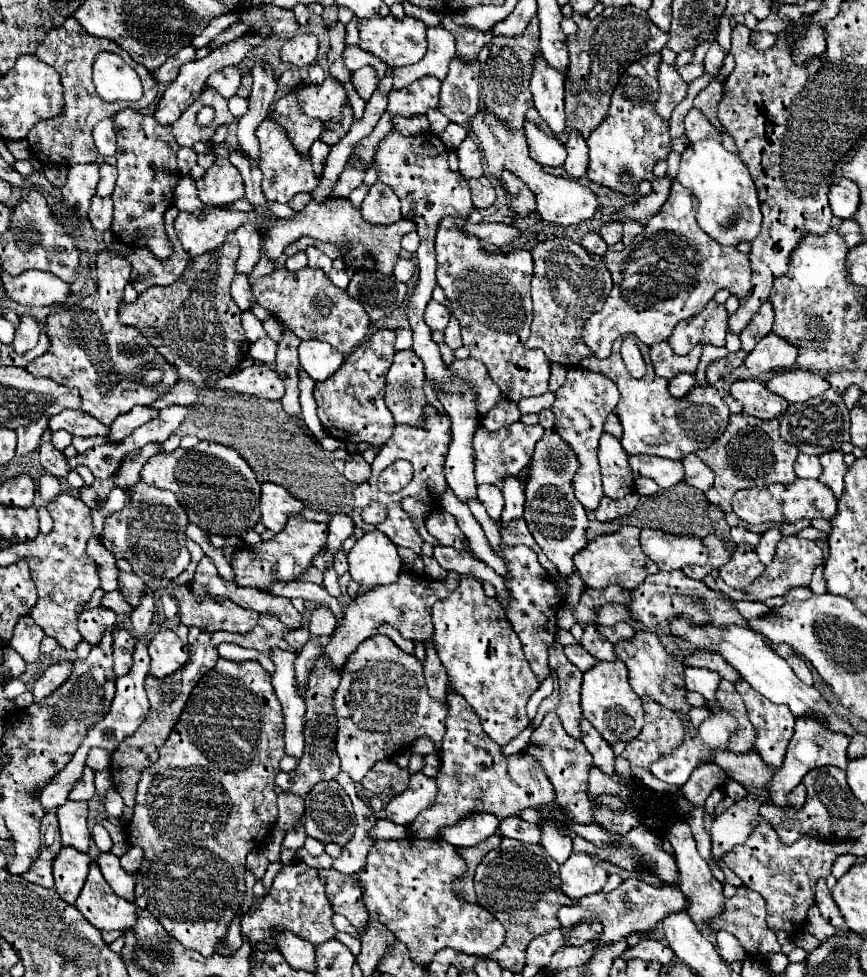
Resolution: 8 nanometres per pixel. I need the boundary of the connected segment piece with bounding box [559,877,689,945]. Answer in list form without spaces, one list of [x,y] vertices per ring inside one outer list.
[[[631,877],[623,881],[615,891],[611,893],[597,893],[589,895],[589,899],[579,899],[577,905],[571,907],[561,907],[559,911],[559,923],[563,927],[571,927],[575,923],[581,923],[581,919],[597,919],[603,925],[603,935],[599,945],[607,941],[617,941],[623,937],[629,937],[635,931],[647,931],[655,923],[663,921],[665,915],[683,911],[689,907],[689,899],[681,893],[677,885],[649,885],[637,877]]]

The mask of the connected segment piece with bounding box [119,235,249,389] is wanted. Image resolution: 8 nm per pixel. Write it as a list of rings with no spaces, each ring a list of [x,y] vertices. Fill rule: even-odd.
[[[229,235],[225,241],[225,247],[221,247],[215,253],[199,255],[197,259],[191,259],[185,273],[169,287],[149,287],[145,289],[137,301],[119,305],[119,319],[123,325],[135,327],[141,331],[141,335],[149,337],[151,345],[167,359],[169,365],[177,369],[179,381],[191,381],[197,389],[203,387],[215,387],[217,379],[227,377],[235,371],[237,363],[247,355],[249,339],[241,327],[241,309],[233,303],[229,295],[231,281],[235,277],[235,261],[239,255],[237,239],[235,235]]]

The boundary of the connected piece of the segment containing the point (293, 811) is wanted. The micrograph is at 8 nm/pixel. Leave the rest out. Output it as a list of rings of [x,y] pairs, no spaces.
[[[281,793],[277,799],[279,805],[279,817],[277,817],[277,829],[295,829],[297,823],[301,823],[303,817],[303,797],[295,793]]]

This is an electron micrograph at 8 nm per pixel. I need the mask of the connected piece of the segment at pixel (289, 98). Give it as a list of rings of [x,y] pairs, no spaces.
[[[291,93],[285,95],[285,97],[281,97],[275,103],[275,107],[271,111],[271,119],[275,123],[279,123],[281,127],[285,127],[285,131],[287,131],[287,135],[289,135],[295,151],[301,157],[309,157],[309,149],[311,149],[313,141],[319,139],[323,123],[319,119],[317,121],[309,119],[301,111],[295,95],[291,95]]]

